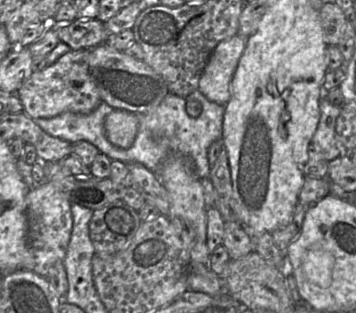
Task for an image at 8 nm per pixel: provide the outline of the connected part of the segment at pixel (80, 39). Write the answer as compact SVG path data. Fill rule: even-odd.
M78 18L70 24L58 24L55 29L59 40L72 50L95 48L110 37L104 22L97 19Z

